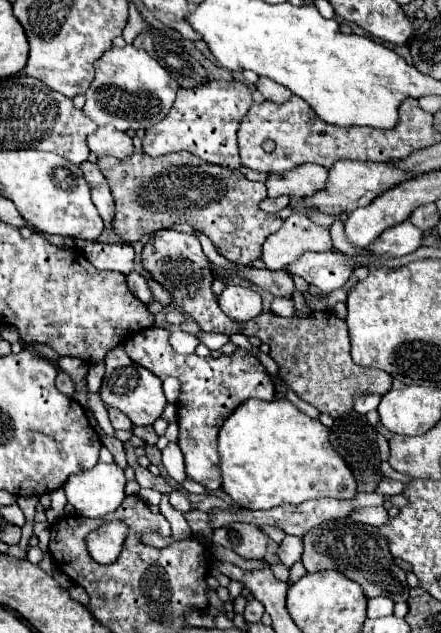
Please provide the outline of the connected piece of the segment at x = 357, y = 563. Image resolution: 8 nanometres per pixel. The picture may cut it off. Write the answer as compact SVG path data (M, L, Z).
M341 518L333 522L325 522L311 532L303 536L303 564L307 572L319 572L319 570L339 570L347 578L355 580L367 598L385 596L393 602L407 602L409 598L409 584L405 578L405 570L401 570L389 552L387 540L379 536L379 530L375 526L353 522L351 518Z

